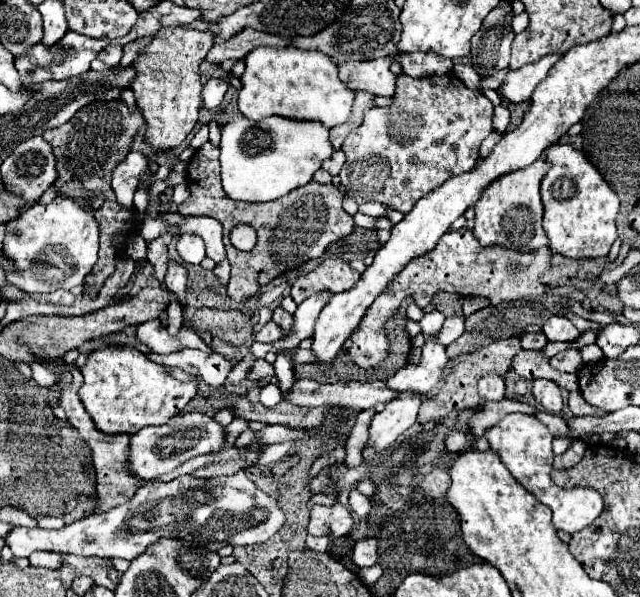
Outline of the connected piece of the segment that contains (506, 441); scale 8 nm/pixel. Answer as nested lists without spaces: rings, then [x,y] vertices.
[[[510,413],[502,417],[494,427],[488,427],[484,437],[490,443],[490,449],[496,451],[502,459],[502,463],[508,467],[508,471],[530,491],[536,495],[538,501],[548,505],[552,509],[552,523],[556,529],[566,533],[576,533],[584,527],[588,527],[604,509],[604,501],[598,491],[586,489],[586,487],[574,487],[574,489],[562,489],[554,485],[550,479],[554,451],[552,451],[552,439],[554,435],[534,417],[524,413]]]

